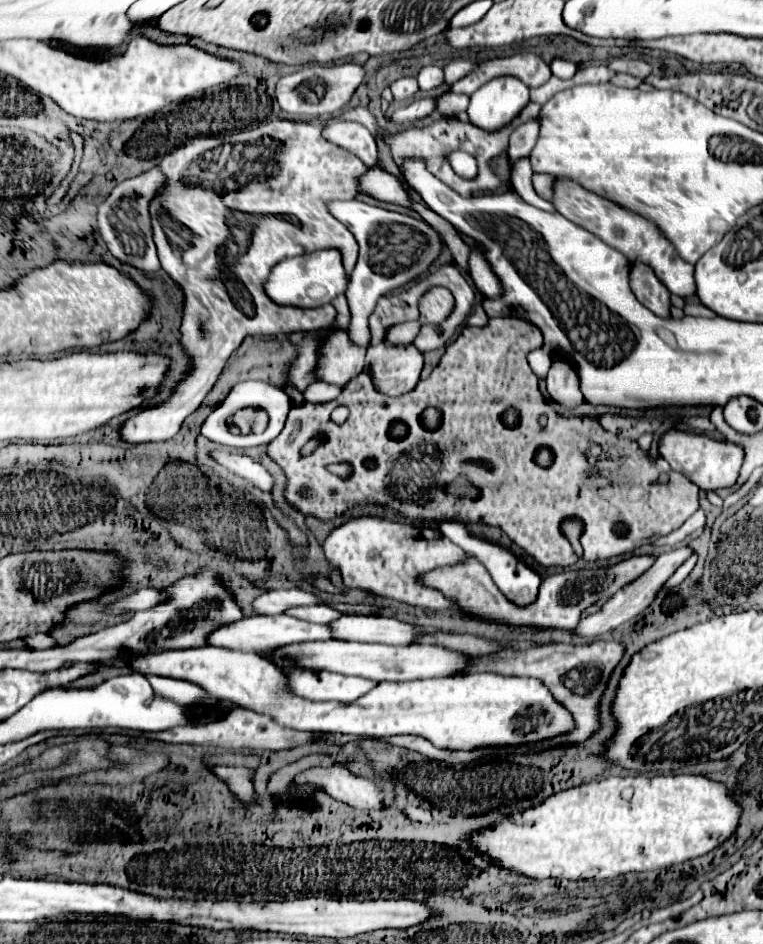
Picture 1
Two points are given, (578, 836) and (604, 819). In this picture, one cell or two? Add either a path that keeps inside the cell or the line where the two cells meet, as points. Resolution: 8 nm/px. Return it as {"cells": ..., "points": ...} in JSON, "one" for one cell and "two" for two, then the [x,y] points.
{"cells":"one","points":[[595,830]]}

